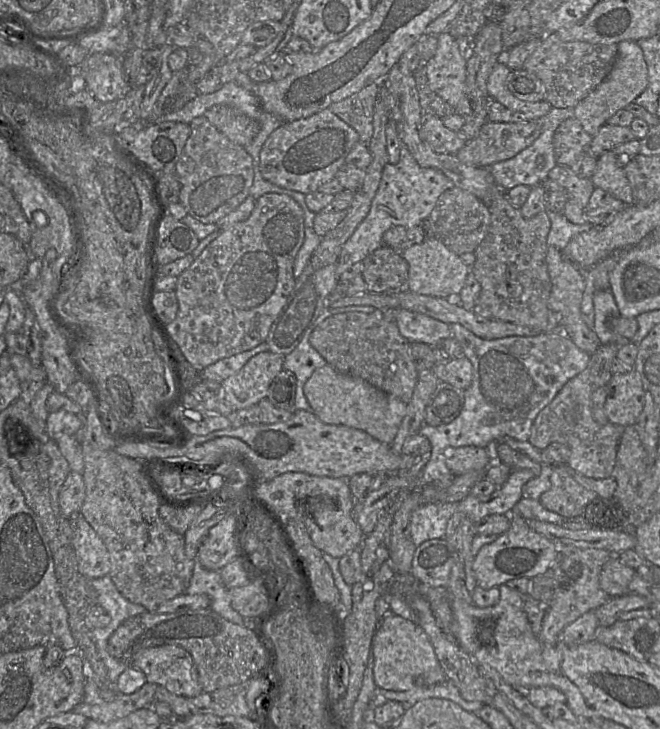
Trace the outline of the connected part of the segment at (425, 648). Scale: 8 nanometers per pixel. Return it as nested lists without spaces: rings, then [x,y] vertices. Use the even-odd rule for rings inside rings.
[[[387,611],[387,615],[379,618],[379,625],[372,639],[371,654],[374,660],[373,672],[376,687],[391,691],[407,691],[415,687],[430,687],[447,681],[429,640],[429,637],[417,622],[412,622]]]

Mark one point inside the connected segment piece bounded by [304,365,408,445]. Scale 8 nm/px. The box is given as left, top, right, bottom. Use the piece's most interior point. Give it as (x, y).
(337, 399)

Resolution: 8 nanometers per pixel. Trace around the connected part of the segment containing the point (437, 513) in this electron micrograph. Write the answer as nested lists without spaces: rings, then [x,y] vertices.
[[[457,502],[427,504],[414,510],[410,518],[411,538],[416,547],[432,539],[442,539],[447,523],[457,511]]]

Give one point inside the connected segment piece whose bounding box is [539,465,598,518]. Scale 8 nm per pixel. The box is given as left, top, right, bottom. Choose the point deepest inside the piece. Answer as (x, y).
(566, 496)

